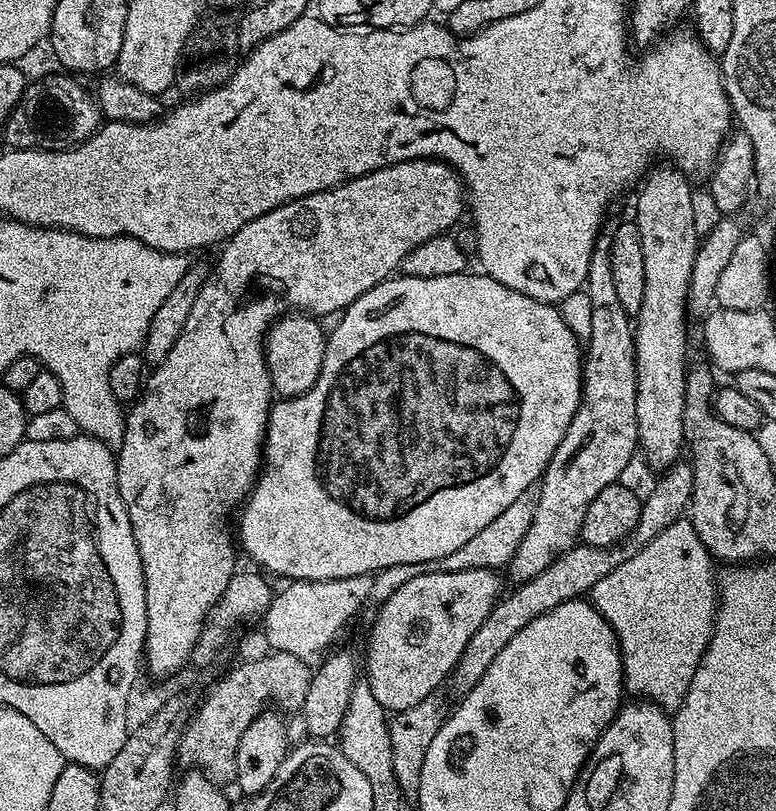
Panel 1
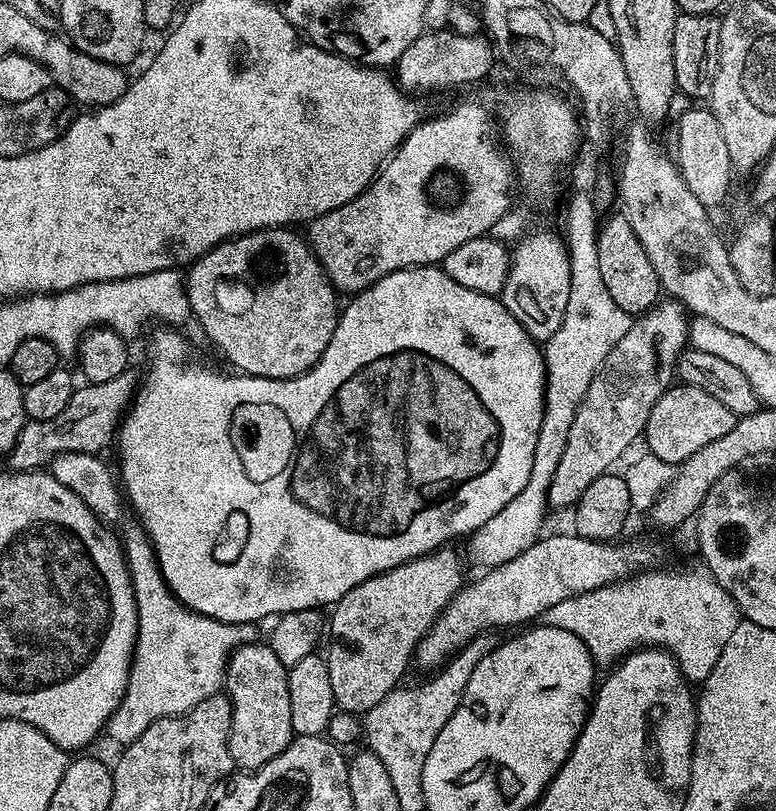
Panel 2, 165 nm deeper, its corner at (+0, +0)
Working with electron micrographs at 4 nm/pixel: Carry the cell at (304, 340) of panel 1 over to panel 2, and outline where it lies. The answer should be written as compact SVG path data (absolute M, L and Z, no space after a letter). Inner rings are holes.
M288 226L283 228L266 228L258 232L247 232L244 236L233 236L230 240L223 240L221 244L211 248L205 256L192 261L186 272L186 287L190 310L194 320L200 323L200 328L208 335L209 342L236 367L233 369L237 373L246 376L261 376L271 380L289 380L295 376L302 375L303 372L309 372L322 358L326 346L330 346L330 338L336 329L336 321L338 319L338 304L336 308L337 289L333 288L328 280L324 267L321 266L318 258L313 254L307 239L301 233L299 236L296 230Z

